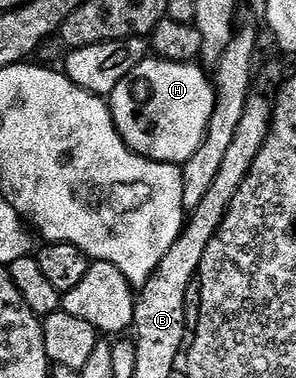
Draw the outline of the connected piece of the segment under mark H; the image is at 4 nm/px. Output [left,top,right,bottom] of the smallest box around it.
[110,55,216,166]

